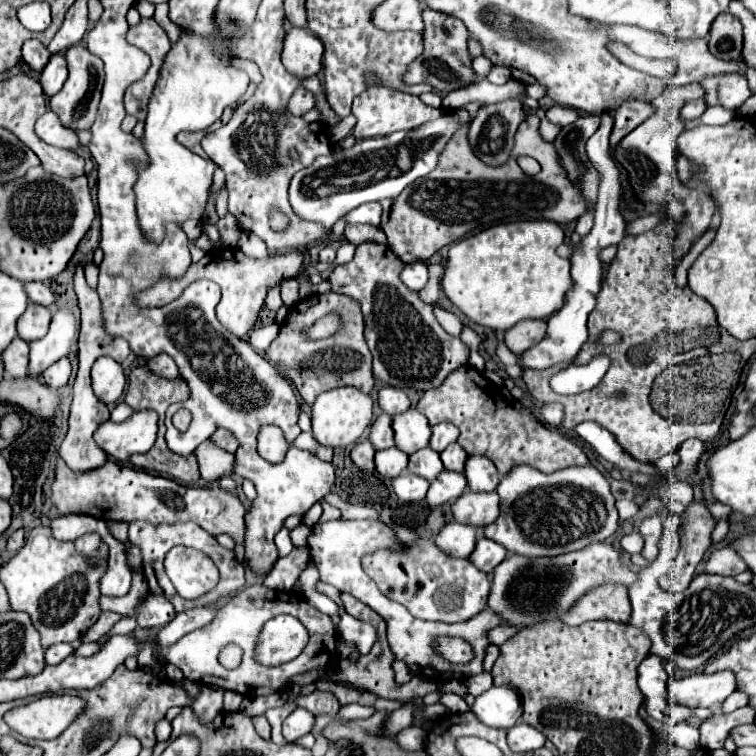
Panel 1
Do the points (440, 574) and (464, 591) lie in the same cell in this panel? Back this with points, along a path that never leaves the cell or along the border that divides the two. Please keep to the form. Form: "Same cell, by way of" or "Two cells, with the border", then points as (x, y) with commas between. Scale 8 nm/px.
Same cell, by way of (448, 588)

